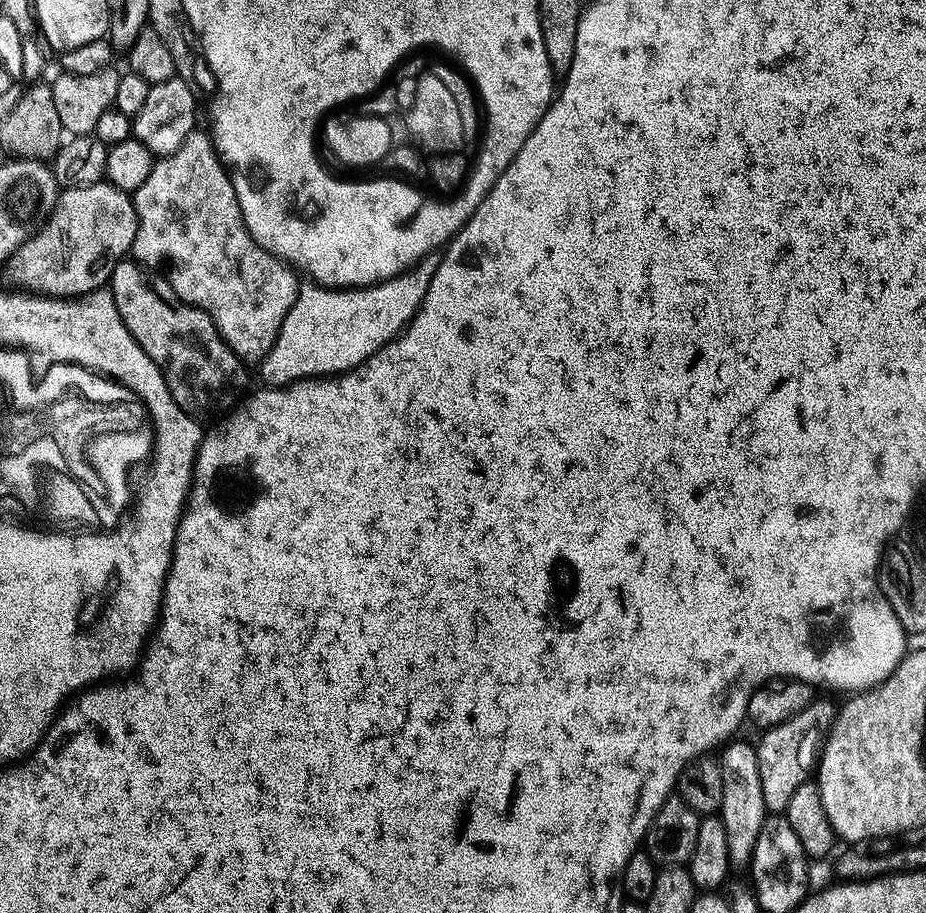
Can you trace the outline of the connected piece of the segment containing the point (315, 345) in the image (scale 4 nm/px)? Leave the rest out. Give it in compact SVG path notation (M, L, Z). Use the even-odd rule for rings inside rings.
M428 262L415 264L411 270L401 272L395 280L381 280L375 286L366 288L326 288L323 286L301 287L296 293L296 304L290 306L286 318L280 327L278 338L266 354L266 358L258 365L260 376L268 386L287 386L297 378L324 378L337 370L351 370L369 355L377 352L383 344L404 331L408 321L420 309L422 298L432 281L433 265Z

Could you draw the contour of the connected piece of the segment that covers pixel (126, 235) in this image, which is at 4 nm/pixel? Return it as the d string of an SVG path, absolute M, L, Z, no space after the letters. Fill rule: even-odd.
M107 182L63 189L57 195L56 205L47 213L45 220L48 221L44 225L41 223L6 261L9 282L17 284L20 287L17 289L25 293L39 294L44 298L86 296L105 287L112 279L114 266L132 251L136 233L136 207L132 205L132 196L129 193L118 190Z

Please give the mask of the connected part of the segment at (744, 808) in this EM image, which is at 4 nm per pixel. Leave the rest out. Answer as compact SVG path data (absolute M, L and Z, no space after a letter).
M729 743L718 756L722 770L722 806L718 815L726 826L729 865L733 869L747 869L752 863L754 846L766 819L766 809L762 798L762 778L758 774L756 749L751 743L736 743Z

